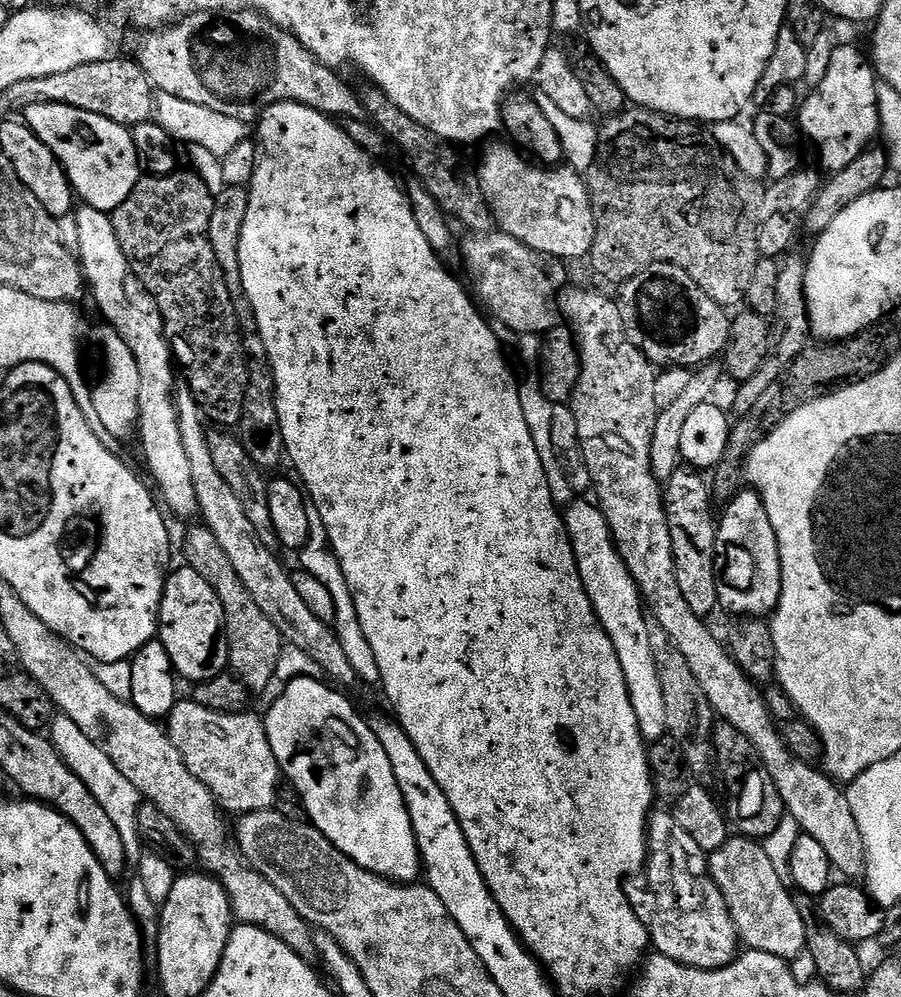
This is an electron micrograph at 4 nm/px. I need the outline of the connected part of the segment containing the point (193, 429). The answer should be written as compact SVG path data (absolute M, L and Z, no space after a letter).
M187 394L181 396L182 398L179 397L178 400L178 411L182 446L185 447L186 456L190 462L190 478L194 480L194 494L198 496L199 515L204 516L204 520L202 520L203 527L209 528L214 534L214 538L218 538L218 546L222 546L223 553L230 560L230 566L234 568L234 574L242 580L242 586L246 588L246 594L250 594L250 598L262 610L262 614L266 614L266 618L270 618L270 622L274 622L274 626L278 626L285 645L302 650L302 654L310 654L310 658L314 658L314 662L320 668L321 673L333 685L344 686L340 684L357 683L358 677L354 666L350 666L350 662L346 658L346 652L342 650L342 644L339 638L336 637L335 631L329 625L323 624L318 618L314 618L314 614L307 609L302 602L302 598L298 598L298 592L294 590L289 569L286 570L280 565L280 560L276 557L277 553L273 549L262 546L254 526L250 526L250 521L246 519L246 514L243 513L238 498L234 498L230 486L226 486L226 482L222 482L222 476L218 474L218 470L214 470L214 460L210 458L206 431L204 432L205 421L202 419L200 407L192 401L191 396Z

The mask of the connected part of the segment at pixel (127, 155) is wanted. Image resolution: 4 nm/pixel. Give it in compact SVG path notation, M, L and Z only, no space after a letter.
M29 104L23 112L23 123L53 152L72 186L73 193L79 199L81 196L84 199L81 201L87 207L111 214L115 208L122 206L122 202L126 202L126 198L130 198L134 186L142 178L142 169L136 157L131 131L125 125L110 122L110 118L102 118L102 114L90 114L86 110L78 110L65 104Z

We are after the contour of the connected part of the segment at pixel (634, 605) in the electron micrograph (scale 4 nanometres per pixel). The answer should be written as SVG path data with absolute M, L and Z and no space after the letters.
M573 499L563 509L564 529L574 550L582 586L618 656L628 687L630 706L634 708L634 718L638 720L640 733L648 742L662 740L668 730L666 702L662 699L662 684L658 682L658 670L654 666L654 654L648 641L649 621L646 619L636 583L632 581L631 574L616 554L612 533L608 531L608 523L602 510L591 499L588 500Z

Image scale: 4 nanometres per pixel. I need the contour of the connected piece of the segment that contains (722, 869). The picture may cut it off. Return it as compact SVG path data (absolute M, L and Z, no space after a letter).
M731 837L718 850L709 853L708 872L730 910L737 939L745 947L772 953L789 962L805 953L805 923L801 912L793 893L775 873L761 843L748 837Z

